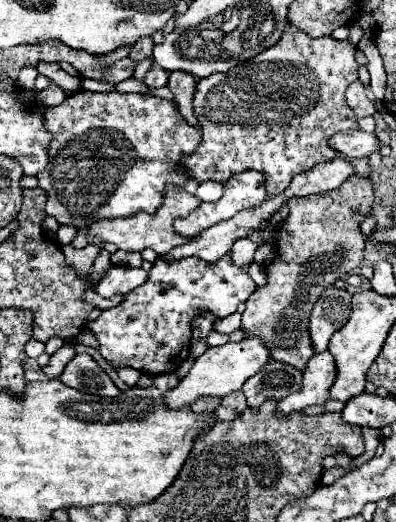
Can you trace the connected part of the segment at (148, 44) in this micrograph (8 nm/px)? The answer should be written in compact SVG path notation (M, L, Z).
M143 37L143 39L139 39L139 41L131 47L129 59L133 59L135 63L139 63L139 61L151 57L151 53L153 53L153 39L151 39L151 37Z

